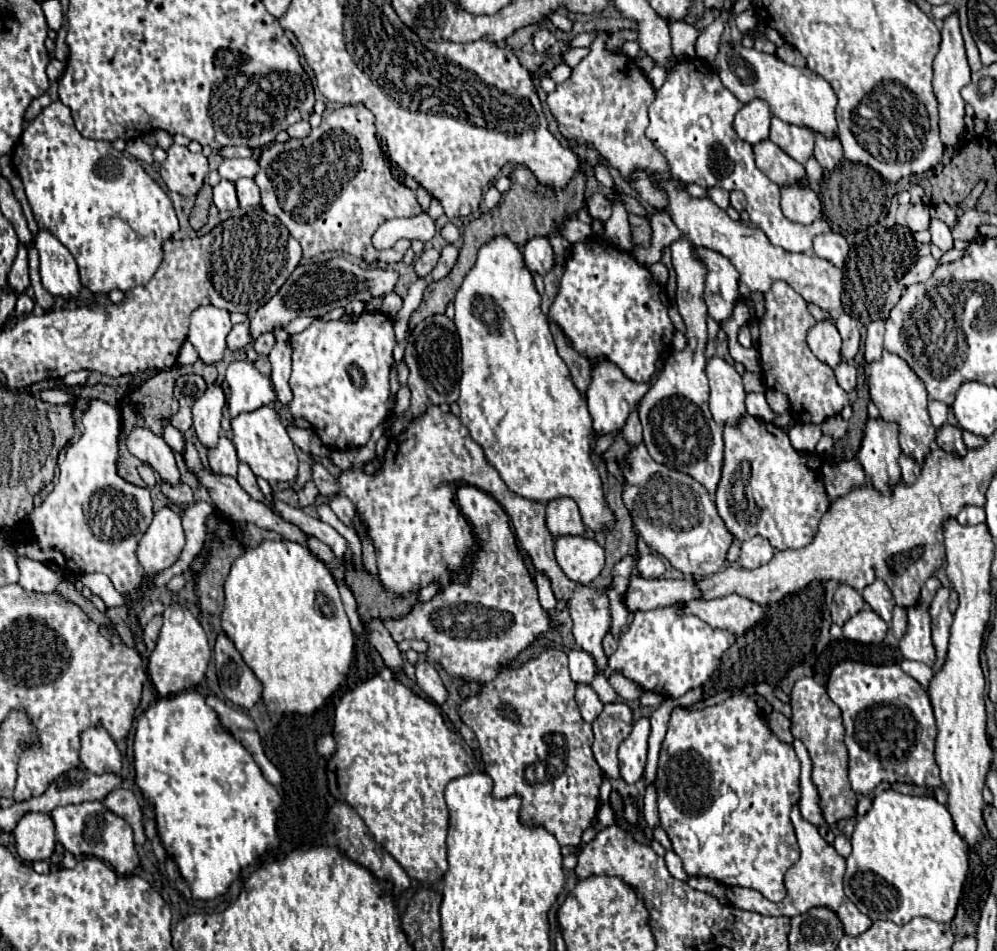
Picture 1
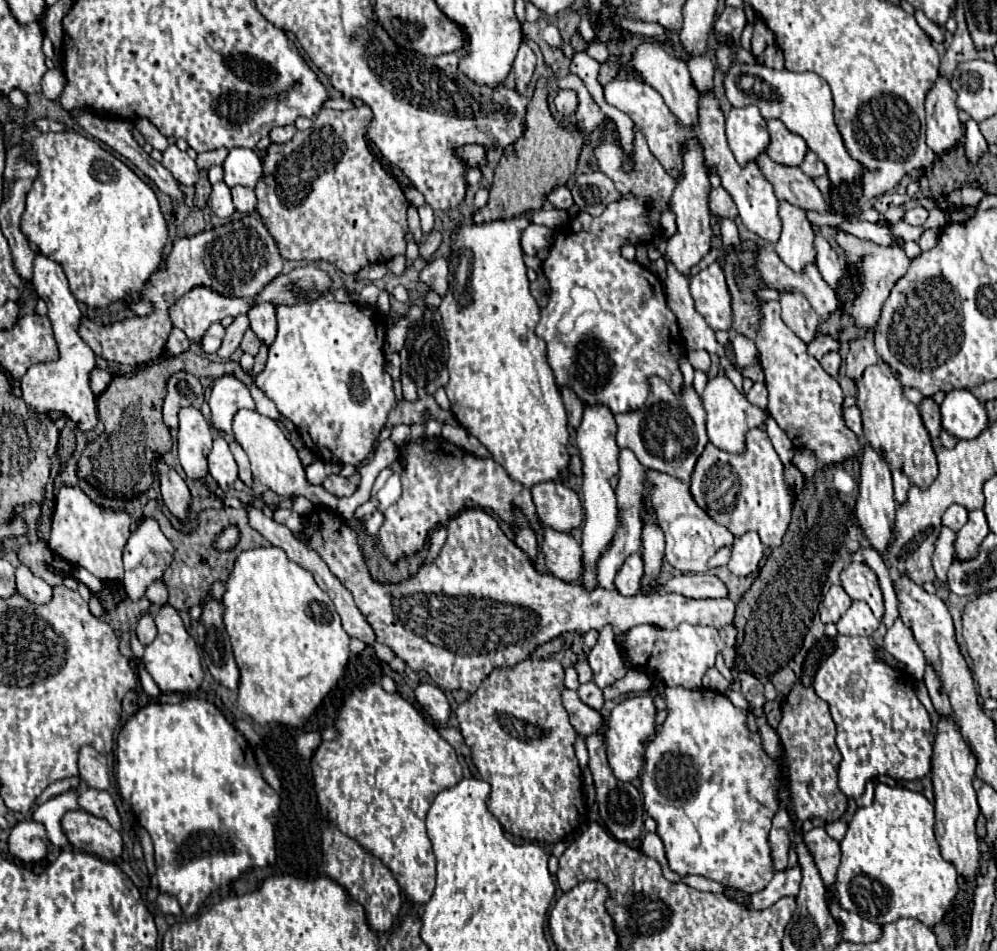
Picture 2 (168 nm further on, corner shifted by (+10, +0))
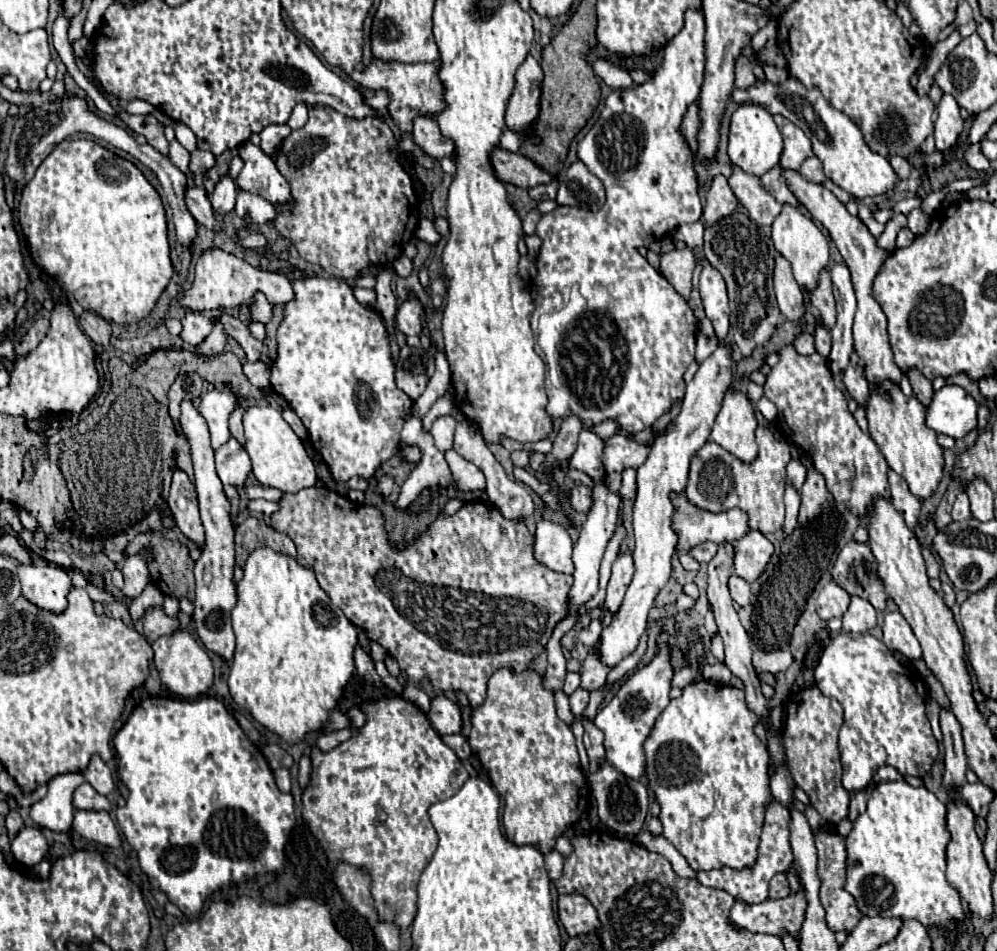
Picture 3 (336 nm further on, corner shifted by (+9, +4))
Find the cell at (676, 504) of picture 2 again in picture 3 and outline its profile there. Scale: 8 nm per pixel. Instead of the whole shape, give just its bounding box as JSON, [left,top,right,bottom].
[672,495,750,571]

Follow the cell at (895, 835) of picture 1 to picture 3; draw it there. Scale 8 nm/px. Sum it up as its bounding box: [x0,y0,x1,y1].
[846,781,966,927]

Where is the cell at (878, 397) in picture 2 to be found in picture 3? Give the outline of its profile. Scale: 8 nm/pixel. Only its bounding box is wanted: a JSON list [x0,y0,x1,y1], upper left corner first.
[866,381,944,499]

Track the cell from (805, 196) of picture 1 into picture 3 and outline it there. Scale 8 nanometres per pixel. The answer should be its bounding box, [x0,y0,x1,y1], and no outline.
[772,205,830,293]

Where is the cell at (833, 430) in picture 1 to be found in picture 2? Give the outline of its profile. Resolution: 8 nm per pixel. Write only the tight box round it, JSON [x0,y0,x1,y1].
[844,406,863,437]

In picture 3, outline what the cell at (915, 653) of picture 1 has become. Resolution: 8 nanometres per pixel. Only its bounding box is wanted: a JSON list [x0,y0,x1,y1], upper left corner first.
[884,611,922,659]

